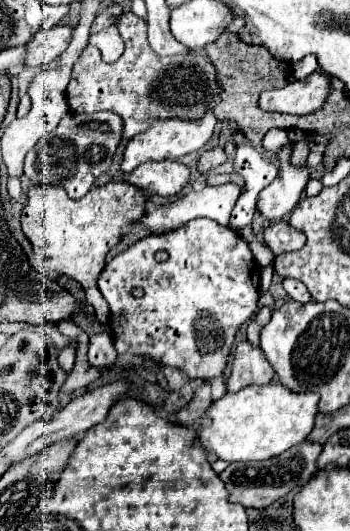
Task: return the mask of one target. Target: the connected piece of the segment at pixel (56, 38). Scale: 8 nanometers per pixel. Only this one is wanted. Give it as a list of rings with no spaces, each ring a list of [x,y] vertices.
[[[56,25],[48,31],[36,33],[32,41],[28,41],[28,47],[24,51],[24,67],[38,67],[52,63],[66,47],[72,37],[72,29],[66,25]]]

